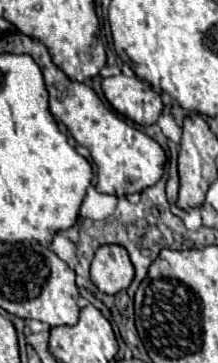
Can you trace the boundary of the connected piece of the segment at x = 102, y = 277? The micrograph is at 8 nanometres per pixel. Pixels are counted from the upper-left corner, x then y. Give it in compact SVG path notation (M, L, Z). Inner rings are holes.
M104 244L96 250L90 266L94 286L104 294L118 294L134 280L134 268L126 248L118 244Z

